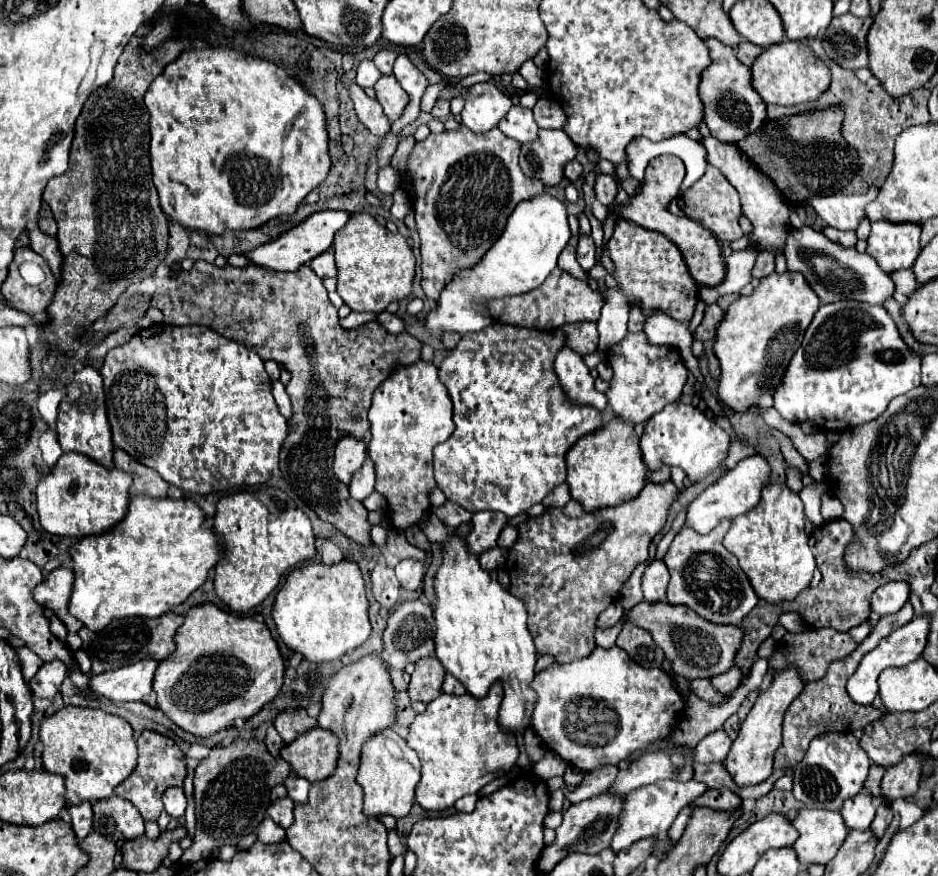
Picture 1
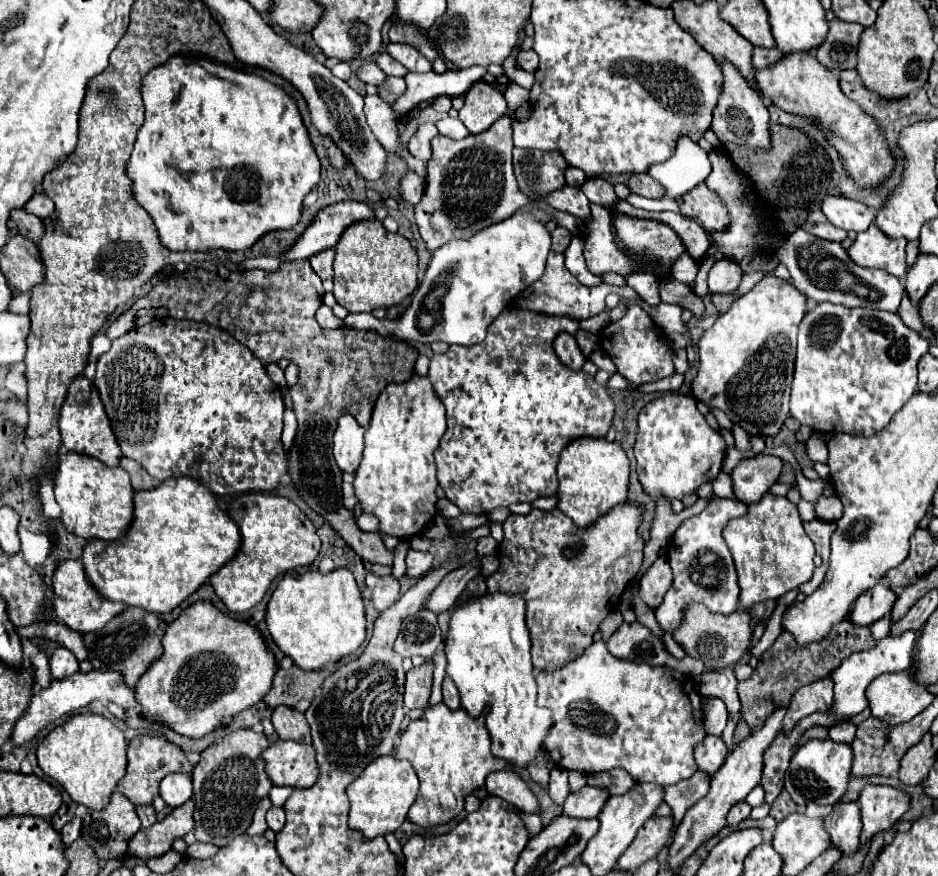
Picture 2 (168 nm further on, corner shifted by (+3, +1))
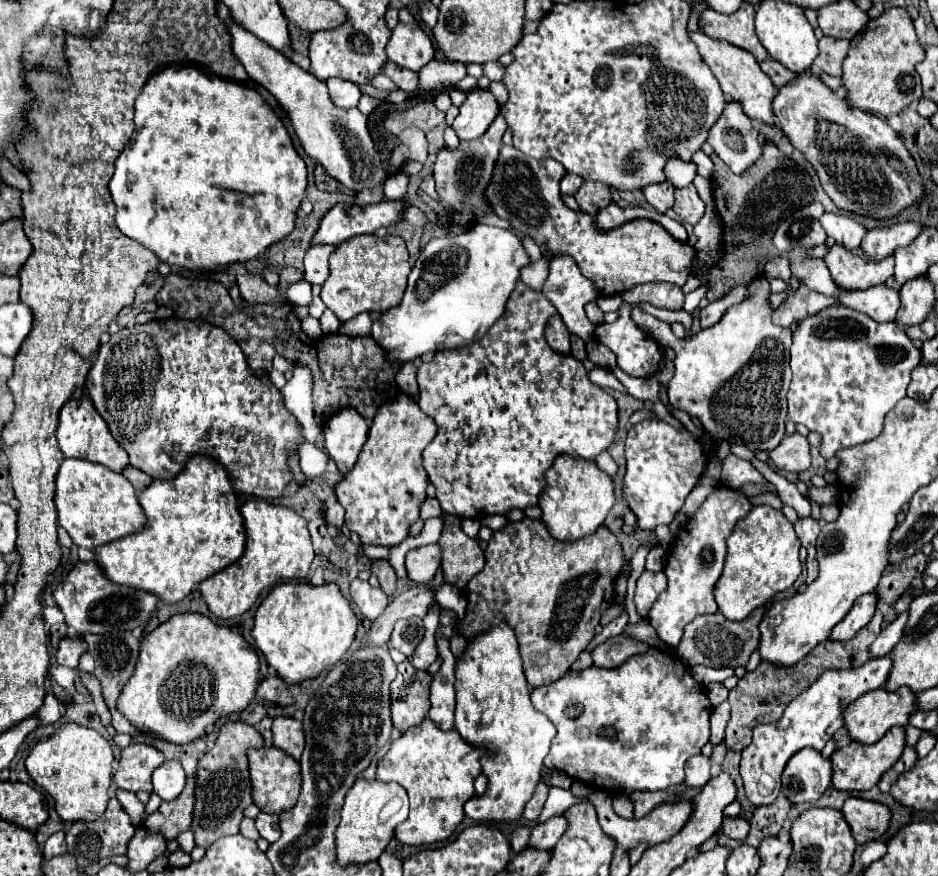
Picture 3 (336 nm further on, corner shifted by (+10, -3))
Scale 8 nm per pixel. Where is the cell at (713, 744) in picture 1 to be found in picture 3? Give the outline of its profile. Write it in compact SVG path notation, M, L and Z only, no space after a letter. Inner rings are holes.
M695 755L685 763L685 783L689 787L703 787L711 777L711 757Z

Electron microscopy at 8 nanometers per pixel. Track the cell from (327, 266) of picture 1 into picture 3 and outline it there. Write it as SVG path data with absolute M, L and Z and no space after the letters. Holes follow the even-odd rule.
M317 245L317 247L311 247L305 255L305 279L315 285L323 285L327 275L329 275L329 267L327 267L327 259L331 255L335 247L333 245Z

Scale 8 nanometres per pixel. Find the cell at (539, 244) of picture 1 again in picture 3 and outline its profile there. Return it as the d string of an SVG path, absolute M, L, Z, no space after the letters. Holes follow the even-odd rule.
M477 225L473 227L473 231L467 231L457 239L453 239L451 235L435 237L421 251L409 275L409 285L401 303L385 311L381 319L373 323L371 335L377 341L377 345L385 349L389 359L397 363L411 361L415 357L421 357L427 351L455 349L455 347L465 347L469 343L475 343L483 339L489 327L503 315L505 303L521 277L521 269L527 267L529 263L531 259L523 247L523 239L511 233L509 229Z

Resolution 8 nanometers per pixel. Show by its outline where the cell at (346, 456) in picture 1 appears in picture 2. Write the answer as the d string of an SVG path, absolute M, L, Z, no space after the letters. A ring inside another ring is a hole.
M348 413L338 419L334 431L334 459L346 473L356 473L362 461L364 449L364 427Z

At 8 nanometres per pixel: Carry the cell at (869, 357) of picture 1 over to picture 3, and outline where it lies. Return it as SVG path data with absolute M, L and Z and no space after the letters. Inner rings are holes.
M827 307L815 315L809 315L793 331L791 345L791 387L787 393L789 419L803 423L809 431L823 435L819 447L825 459L831 459L839 449L855 447L875 439L883 431L885 415L905 397L905 389L911 379L913 367L921 363L921 351L895 323L879 323L869 315L857 313L849 307Z

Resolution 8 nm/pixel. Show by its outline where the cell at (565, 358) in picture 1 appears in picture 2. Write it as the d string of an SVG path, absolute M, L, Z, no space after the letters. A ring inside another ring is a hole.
M560 333L556 339L554 339L554 351L558 355L558 359L568 365L570 369L582 369L586 357L582 355L582 351L576 347L576 339L574 335L570 333Z

